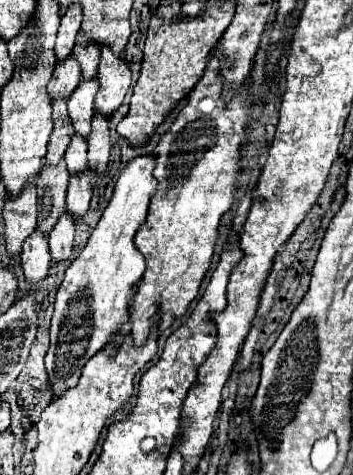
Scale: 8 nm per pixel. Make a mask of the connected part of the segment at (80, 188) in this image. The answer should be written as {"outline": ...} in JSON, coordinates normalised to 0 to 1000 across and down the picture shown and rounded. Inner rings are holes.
{"outline":[[[249,356],[227,368],[198,373],[187,444],[198,444],[210,457],[232,457],[249,444],[249,432],[261,419],[261,385],[255,381],[261,381],[261,364]]]}

